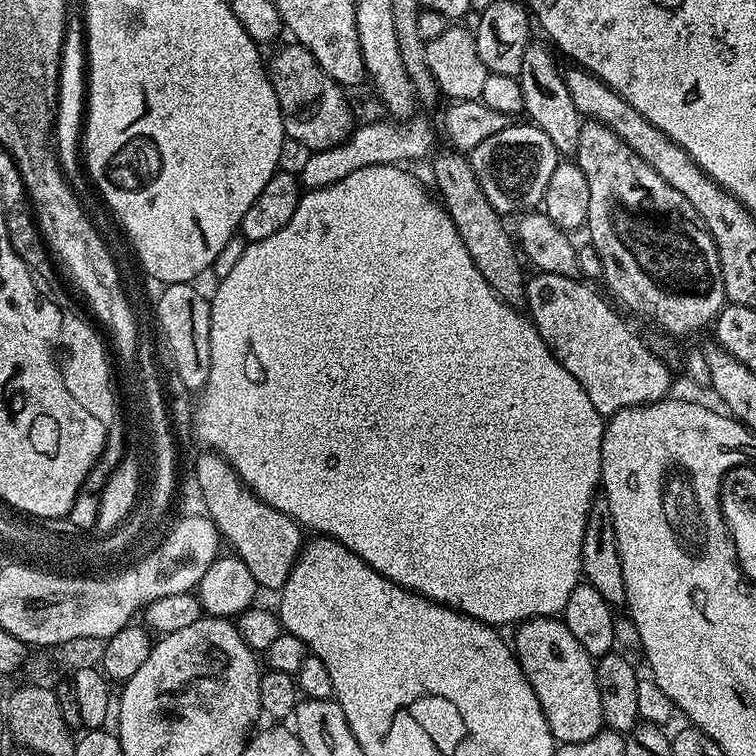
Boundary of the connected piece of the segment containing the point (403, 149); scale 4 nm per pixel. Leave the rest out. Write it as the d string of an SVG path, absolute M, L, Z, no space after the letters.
M413 114L409 116L409 118L404 120L395 120L391 118L383 119L384 120L376 120L373 122L373 124L364 124L361 126L361 128L359 125L359 127L357 127L355 131L353 131L352 135L349 136L347 140L344 140L342 143L340 143L338 146L334 146L333 148L327 148L326 150L322 150L321 152L312 152L311 155L309 155L309 160L306 161L305 164L301 166L301 168L298 168L298 179L301 185L303 185L303 187L308 190L311 190L313 188L329 188L329 186L332 185L334 182L338 182L342 178L346 178L346 174L354 174L354 170L362 170L362 166L378 166L379 164L400 164L401 162L408 162L404 160L420 160L436 144L436 132L434 129L432 129L431 122L428 120L423 120L423 118L420 117L420 114Z

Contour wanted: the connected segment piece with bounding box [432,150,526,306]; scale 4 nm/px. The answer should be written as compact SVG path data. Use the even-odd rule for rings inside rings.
M447 150L432 164L432 176L440 190L442 207L454 222L470 258L474 258L474 266L486 278L486 282L510 305L520 306L526 300L525 265L521 253L514 243L513 233L504 229L501 213L490 206L490 198L482 190L478 178L472 169L471 159L455 150ZM520 262L522 265L520 265ZM524 267L524 268L523 268Z

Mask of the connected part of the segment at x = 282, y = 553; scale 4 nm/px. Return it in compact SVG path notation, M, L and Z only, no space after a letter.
M212 450L204 452L196 460L196 480L202 488L202 498L207 508L205 509L207 515L217 526L221 537L227 543L229 541L232 544L233 548L231 549L235 552L235 555L249 567L250 574L254 575L259 587L263 589L264 587L270 588L273 592L283 588L286 578L289 577L290 570L300 555L300 549L304 545L304 537L302 538L304 532L301 525L290 519L288 515L282 514L281 511L274 510L264 500L260 500L253 495L251 488L244 483L223 456Z

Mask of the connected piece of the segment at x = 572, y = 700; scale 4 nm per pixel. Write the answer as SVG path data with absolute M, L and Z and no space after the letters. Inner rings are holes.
M554 616L526 620L515 632L516 659L520 661L534 694L538 694L538 702L557 745L586 742L597 736L604 728L602 697L598 694L594 658L582 650L582 642L570 634L563 619Z

